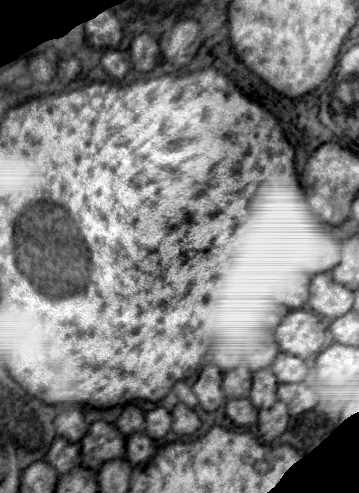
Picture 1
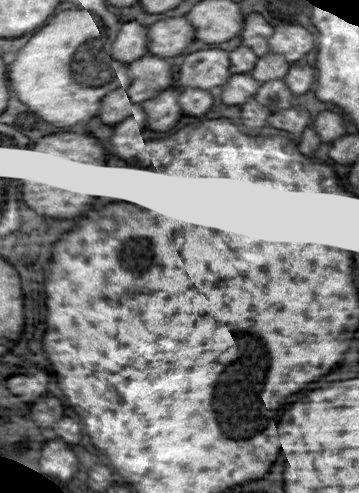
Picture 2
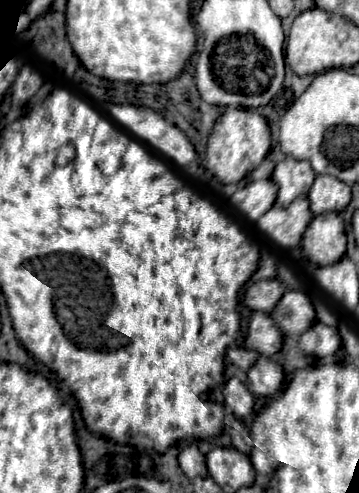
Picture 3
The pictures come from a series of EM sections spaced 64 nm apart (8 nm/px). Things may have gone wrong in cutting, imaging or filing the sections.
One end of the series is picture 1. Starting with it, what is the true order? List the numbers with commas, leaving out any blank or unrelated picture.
1, 2, 3

